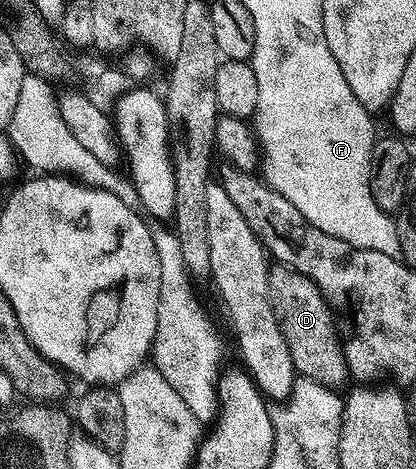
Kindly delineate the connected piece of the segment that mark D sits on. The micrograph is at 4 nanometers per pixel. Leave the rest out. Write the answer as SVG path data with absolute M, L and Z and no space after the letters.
M282 265L272 266L267 273L267 285L268 297L271 299L272 311L275 314L276 321L279 323L280 331L284 335L285 344L287 344L288 346L289 355L292 358L292 365L294 367L294 370L298 372L298 374L304 379L312 379L313 381L317 381L321 385L325 385L326 387L332 389L342 388L342 383L345 381L348 382L349 372L347 369L347 357L345 354L345 347L344 344L341 342L341 339L339 343L339 331L337 328L335 328L334 317L331 316L331 310L333 310L332 304L328 302L323 292L319 290L319 287L313 280L311 280L309 277L305 277L301 273L297 273L295 270L293 270L292 267L285 267Z

